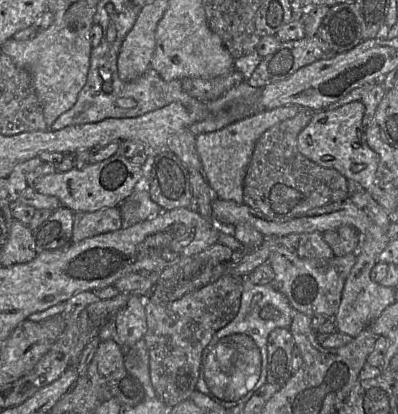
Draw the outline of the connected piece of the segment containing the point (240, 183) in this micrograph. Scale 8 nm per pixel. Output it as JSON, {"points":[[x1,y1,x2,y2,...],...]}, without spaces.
{"points":[[282,106,261,111,220,130,196,136,196,148,202,164,202,172,216,198,244,204,244,180,257,141,274,125,297,115,301,108]]}

